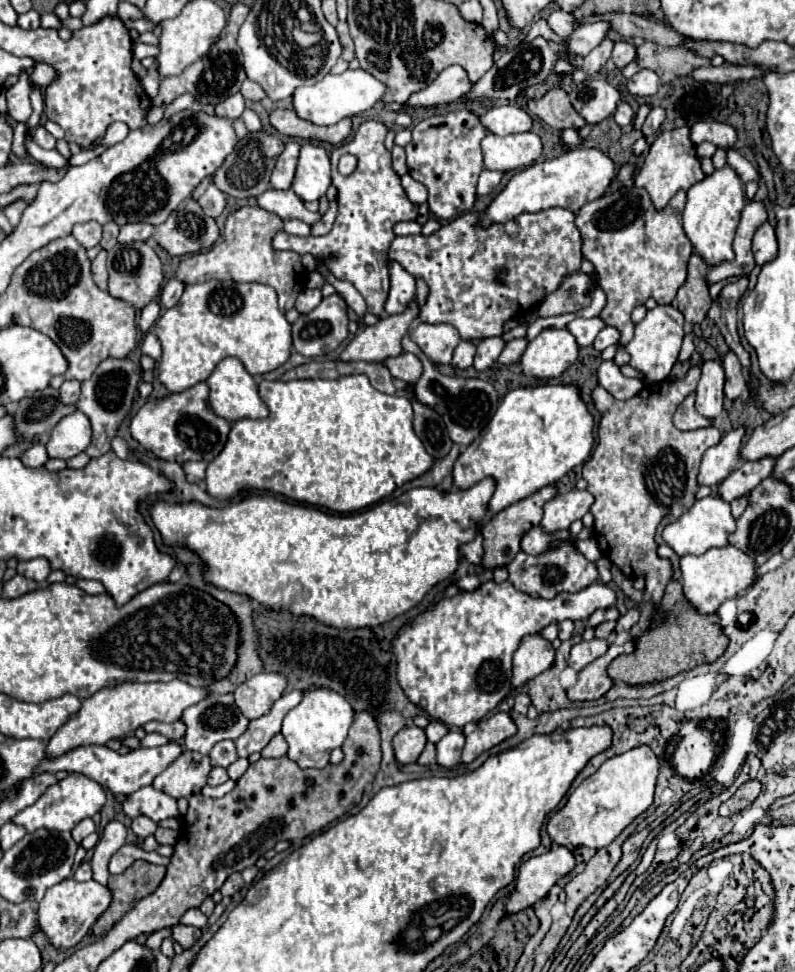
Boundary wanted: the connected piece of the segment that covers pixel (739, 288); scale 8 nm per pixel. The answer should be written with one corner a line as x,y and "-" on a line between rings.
745,276
735,284
727,284
721,290
721,294
713,300
713,306
709,310
709,318
715,322
715,326
723,334
729,350
735,352
735,356
739,358
741,368
749,370
751,356
741,346
739,334
737,334
737,304
739,304
739,298
743,296
745,290
747,290
747,278

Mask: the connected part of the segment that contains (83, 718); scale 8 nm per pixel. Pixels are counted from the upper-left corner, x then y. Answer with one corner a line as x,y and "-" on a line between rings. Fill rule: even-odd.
181,680
167,682
123,682
115,688
103,688
93,696
85,698
79,712
71,714
71,718
57,730
53,738
45,744
47,758
59,758
73,748
79,746
101,746
109,740
121,740
131,736
137,728
145,722
159,720
159,722
175,722
181,718
183,710
197,704
207,696
205,688
193,688

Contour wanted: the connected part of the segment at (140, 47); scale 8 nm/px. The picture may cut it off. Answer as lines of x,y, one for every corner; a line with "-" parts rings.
137,42
135,48
133,48
133,54
135,54
137,60
143,60
143,58
147,58
147,56
157,56
157,54
159,54
159,46

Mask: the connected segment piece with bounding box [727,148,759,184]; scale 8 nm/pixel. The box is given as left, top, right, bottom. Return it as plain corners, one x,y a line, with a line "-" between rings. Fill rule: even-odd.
733,148
727,150
727,164
737,172
737,176
739,176
739,180
743,184
749,182
749,180
759,180
759,174
753,168
753,164
745,156
741,156
737,150
733,150

